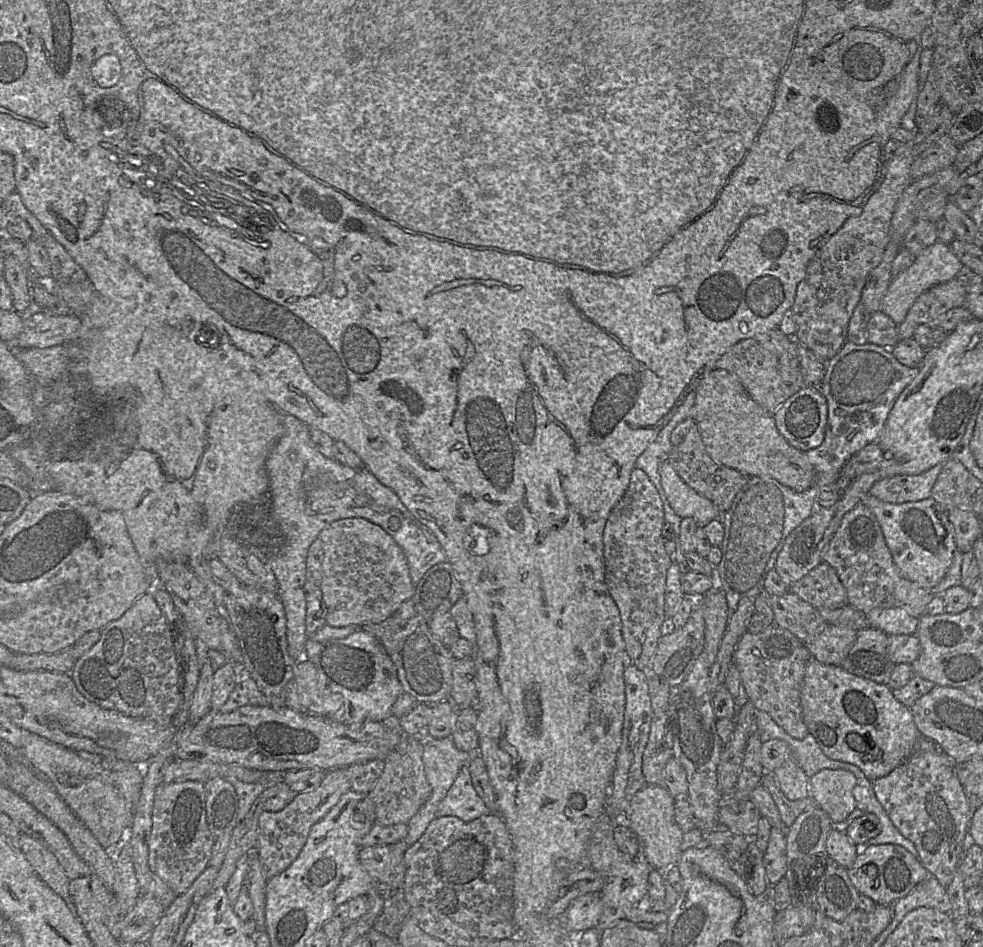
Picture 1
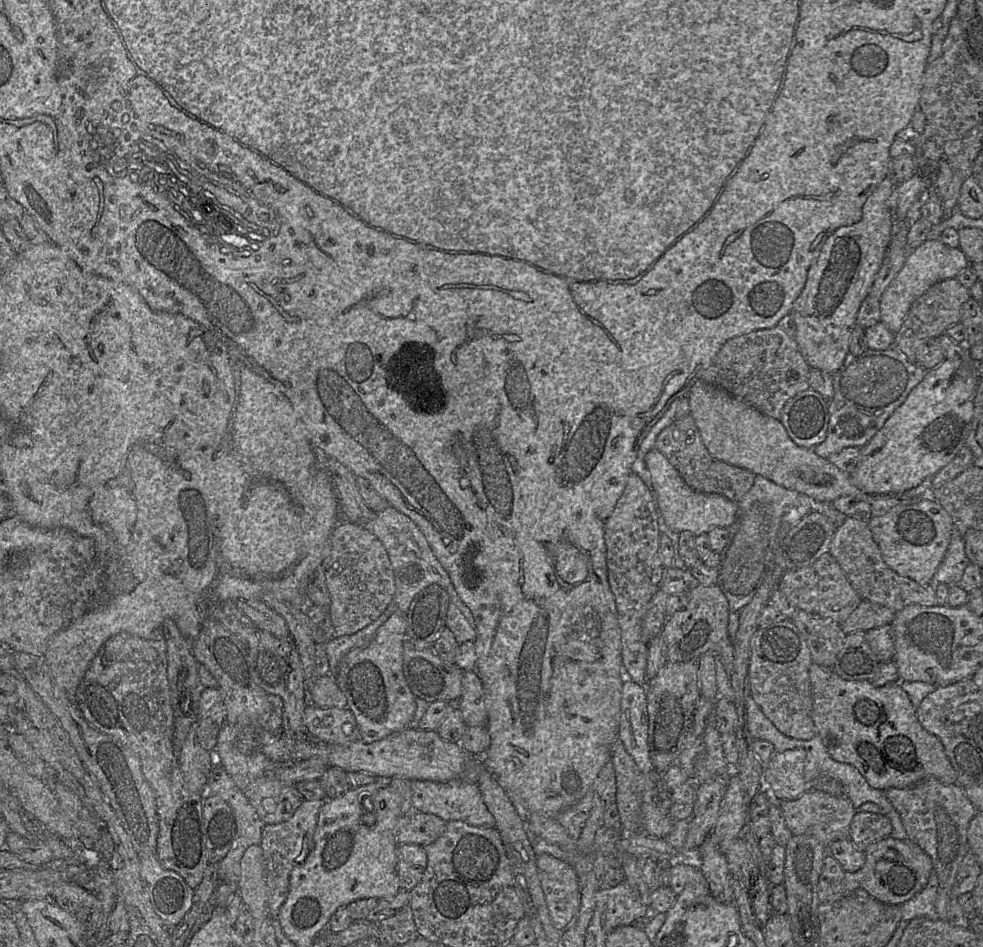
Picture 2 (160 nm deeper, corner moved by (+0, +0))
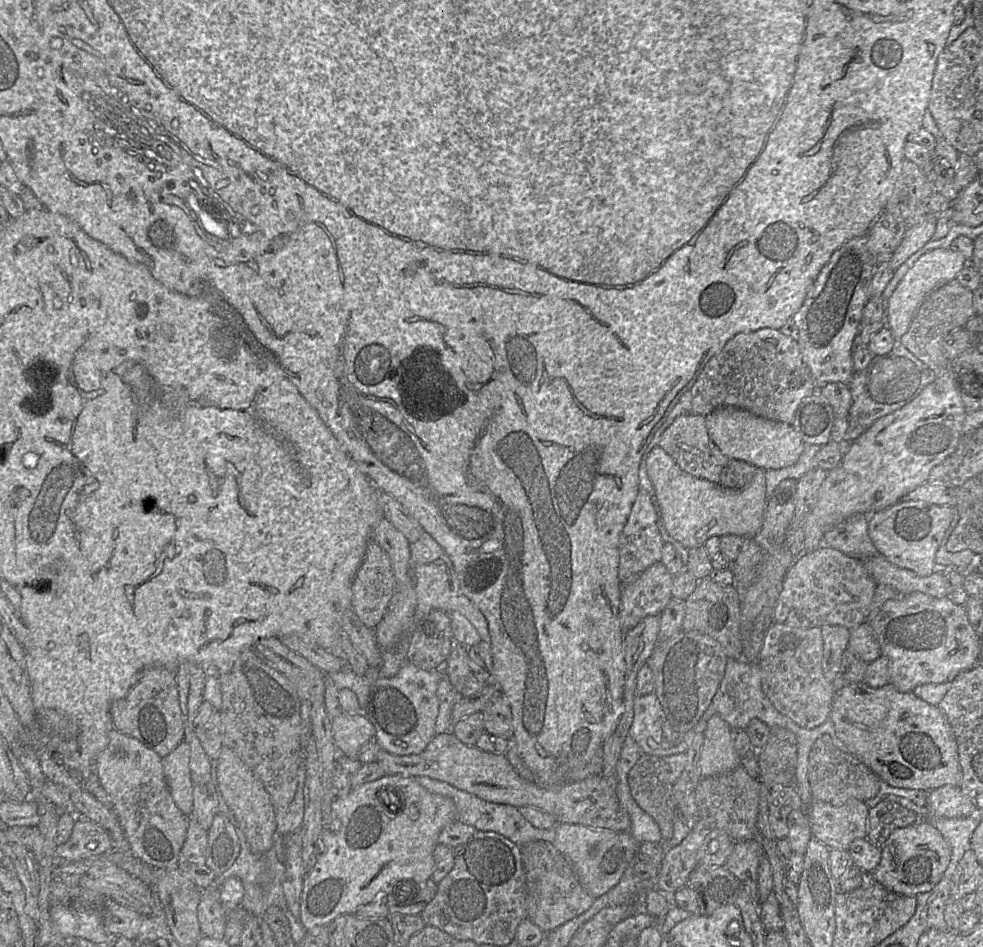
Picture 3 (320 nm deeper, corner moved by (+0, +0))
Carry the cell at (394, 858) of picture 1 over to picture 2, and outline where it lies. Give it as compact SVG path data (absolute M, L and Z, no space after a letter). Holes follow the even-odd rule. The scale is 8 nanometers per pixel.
M399 844L396 873L400 881L400 890L410 891L414 888L422 879L426 866L427 854L424 846Z

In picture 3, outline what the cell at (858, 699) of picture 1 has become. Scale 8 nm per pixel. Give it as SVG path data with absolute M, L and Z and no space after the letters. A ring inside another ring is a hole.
M864 681L846 685L835 691L829 719L846 751L891 786L924 791L945 785L960 787L962 772L953 730L938 705L925 702L912 691L900 692L891 683L877 688L868 686Z

